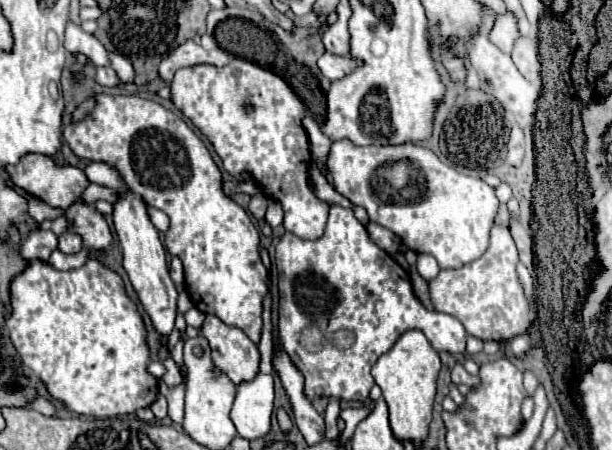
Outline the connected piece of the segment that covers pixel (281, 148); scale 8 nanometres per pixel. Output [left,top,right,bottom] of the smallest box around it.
[171,58,329,240]

